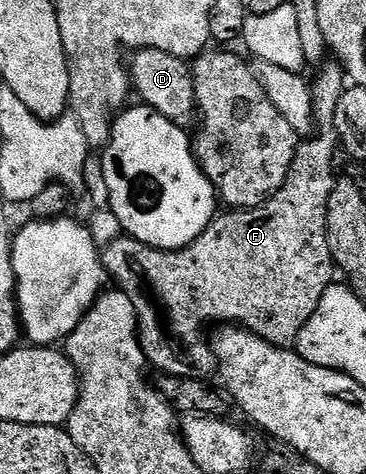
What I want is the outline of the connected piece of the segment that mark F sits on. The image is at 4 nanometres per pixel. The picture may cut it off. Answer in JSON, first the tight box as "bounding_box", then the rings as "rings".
{"bounding_box":[101,62,347,380],"rings":[[[336,62],[322,63],[316,72],[317,77],[311,80],[315,131],[304,142],[298,143],[284,186],[266,204],[259,208],[229,210],[226,216],[218,215],[207,230],[185,248],[152,248],[125,234],[122,240],[110,239],[101,252],[106,277],[117,283],[114,285],[135,308],[141,352],[152,367],[154,364],[158,368],[158,373],[196,380],[208,377],[215,357],[207,336],[201,333],[205,324],[240,326],[271,344],[296,345],[301,328],[307,326],[311,314],[315,314],[315,306],[319,306],[319,298],[323,298],[330,284],[334,283],[335,265],[327,246],[327,202],[338,182],[338,177],[333,176],[333,155],[339,152],[333,119],[335,106],[339,106],[339,98],[345,93],[347,77],[345,69]]]}

